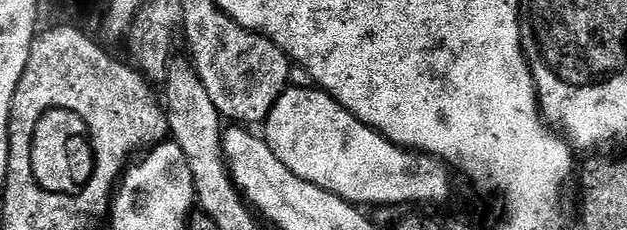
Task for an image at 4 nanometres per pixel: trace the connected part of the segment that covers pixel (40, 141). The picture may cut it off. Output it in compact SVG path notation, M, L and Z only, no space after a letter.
M44 110L40 112L32 136L30 136L30 172L32 172L32 182L38 190L56 190L56 192L74 192L78 188L84 188L86 180L92 178L98 172L98 164L94 160L98 158L94 136L92 136L92 126L88 120L78 112L78 110Z

